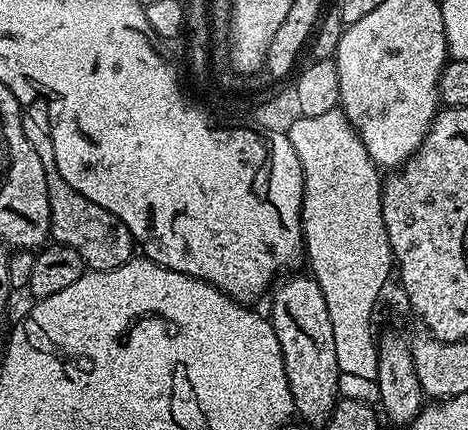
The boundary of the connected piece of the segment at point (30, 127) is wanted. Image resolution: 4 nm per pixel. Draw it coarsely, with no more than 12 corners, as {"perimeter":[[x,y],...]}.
{"perimeter":[[22,113],[48,182],[50,240],[96,272],[136,252],[134,235],[56,170],[47,121]]}

